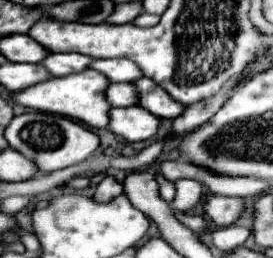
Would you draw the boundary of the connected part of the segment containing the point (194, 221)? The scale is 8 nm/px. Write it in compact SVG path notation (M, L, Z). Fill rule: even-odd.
M175 212L175 215L180 222L184 223L184 225L197 234L202 230L207 229L207 221L202 216L180 214L178 212Z

